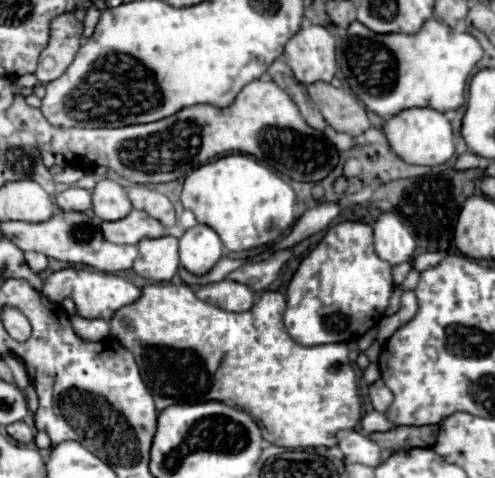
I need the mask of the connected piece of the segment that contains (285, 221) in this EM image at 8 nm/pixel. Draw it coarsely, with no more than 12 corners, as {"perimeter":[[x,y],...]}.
{"perimeter":[[248,154],[196,168],[180,196],[224,256],[274,242],[294,190]]}

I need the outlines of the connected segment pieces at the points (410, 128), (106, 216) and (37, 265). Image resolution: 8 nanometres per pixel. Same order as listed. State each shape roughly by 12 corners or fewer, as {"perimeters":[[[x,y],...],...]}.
{"perimeters":[[[410,108],[384,124],[408,164],[446,164],[456,152],[450,120]],[[106,178],[92,192],[100,220],[116,222],[132,212],[126,188]],[[26,252],[26,262],[34,272],[48,268],[48,258]]]}

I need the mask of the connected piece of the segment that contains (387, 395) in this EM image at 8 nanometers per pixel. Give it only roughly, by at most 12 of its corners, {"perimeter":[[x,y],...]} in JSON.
{"perimeter":[[376,380],[370,386],[374,410],[386,412],[394,400],[390,388]]}

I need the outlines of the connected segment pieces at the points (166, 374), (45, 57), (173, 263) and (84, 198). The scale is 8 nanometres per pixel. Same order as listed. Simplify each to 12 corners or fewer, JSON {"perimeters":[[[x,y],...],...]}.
{"perimeters":[[[150,284],[110,336],[158,412],[220,400],[282,448],[362,402],[346,344],[296,344],[286,298],[234,314]],[[76,12],[54,18],[36,78],[48,84],[64,74],[80,48]],[[174,236],[142,240],[132,270],[154,282],[178,272]],[[70,188],[56,196],[62,210],[86,210],[88,194]]]}

